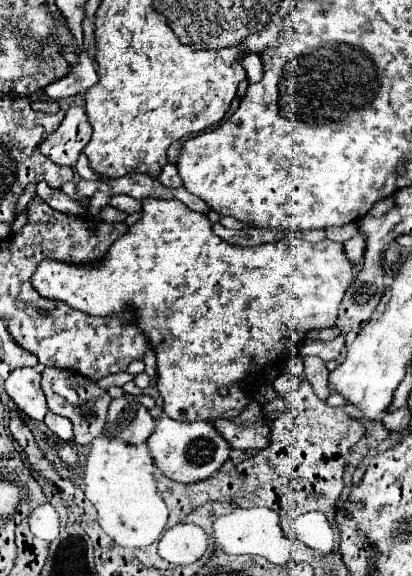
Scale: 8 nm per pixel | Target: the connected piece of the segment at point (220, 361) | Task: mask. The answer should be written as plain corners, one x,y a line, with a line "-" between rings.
145,198
143,200
143,214
141,220
137,220
129,230
119,236
113,246
107,250
105,258
101,262
95,262
91,266
75,266
75,264
63,264
55,260
43,260
37,266
37,272
33,276
33,288
51,300
61,300
67,302
71,308
81,310
91,316
123,316
127,310
135,314
135,320
143,334
149,338
155,354
157,354
157,390
163,396
163,411
167,412
171,418
179,421
207,421
217,418
230,419
235,418
253,398
251,390
237,382
245,382
253,376
263,376
269,366
275,368
277,372
283,370
285,362
301,348
301,342
305,338
307,330
313,328
331,328
337,320
339,312
339,298
343,298
345,290
353,284
353,268
345,256
343,244
323,240
317,244
299,240
299,238
283,238
273,244
263,244
257,248
241,248
241,246
231,246
219,236
213,234
211,222
207,220
205,214
189,210
185,204
179,200
157,200
157,198

